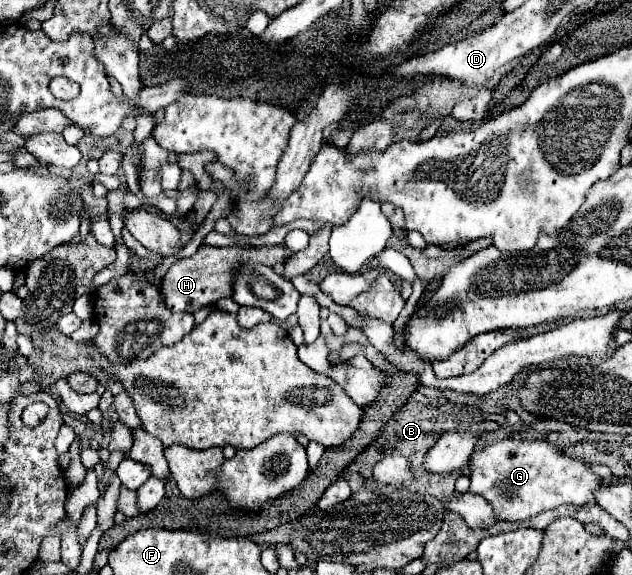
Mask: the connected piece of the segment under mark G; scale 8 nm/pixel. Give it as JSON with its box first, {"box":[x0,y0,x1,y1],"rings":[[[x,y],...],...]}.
{"box":[469,437,603,521],"rings":[[[507,437],[485,445],[473,453],[469,473],[469,491],[485,497],[499,521],[523,521],[563,503],[579,507],[595,505],[595,491],[603,485],[591,463],[565,455],[547,439]]]}

